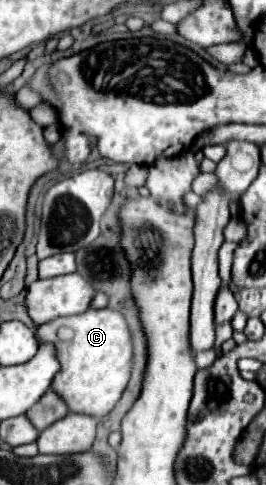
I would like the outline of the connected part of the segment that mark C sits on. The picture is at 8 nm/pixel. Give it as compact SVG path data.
M88 308L82 314L38 326L36 340L38 344L52 344L58 354L60 370L54 376L52 390L58 390L58 394L66 398L70 412L102 418L114 408L130 380L132 366L132 344L122 314L110 308Z

